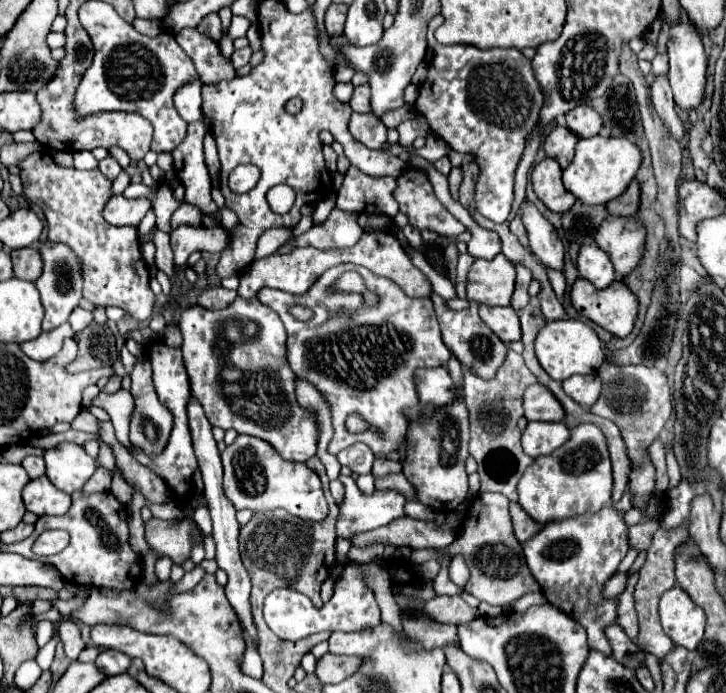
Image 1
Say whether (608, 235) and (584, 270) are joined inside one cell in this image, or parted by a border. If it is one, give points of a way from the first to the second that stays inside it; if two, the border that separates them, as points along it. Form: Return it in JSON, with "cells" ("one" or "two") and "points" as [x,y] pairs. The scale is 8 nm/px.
{"cells":"two","points":[[594,243],[596,243],[596,245],[599,245],[599,248],[603,250],[603,252],[606,252],[607,256],[611,259],[617,278]]}

